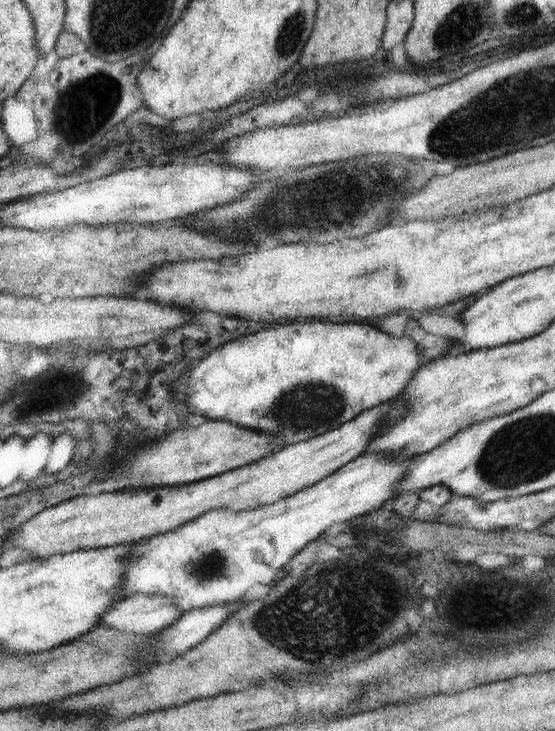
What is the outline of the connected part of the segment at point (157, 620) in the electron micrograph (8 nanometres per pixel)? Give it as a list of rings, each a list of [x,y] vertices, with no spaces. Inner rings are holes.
[[[162,595],[124,597],[103,616],[100,627],[114,627],[124,632],[156,635],[172,626],[182,616],[181,610]]]

